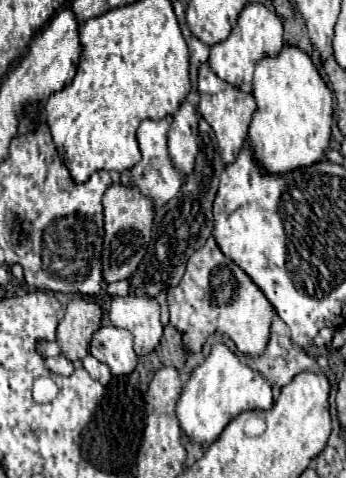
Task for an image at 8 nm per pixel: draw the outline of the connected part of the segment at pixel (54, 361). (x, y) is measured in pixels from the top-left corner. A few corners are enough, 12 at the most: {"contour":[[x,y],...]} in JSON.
{"contour":[[48,357],[46,367],[58,375],[74,371],[66,357]]}

